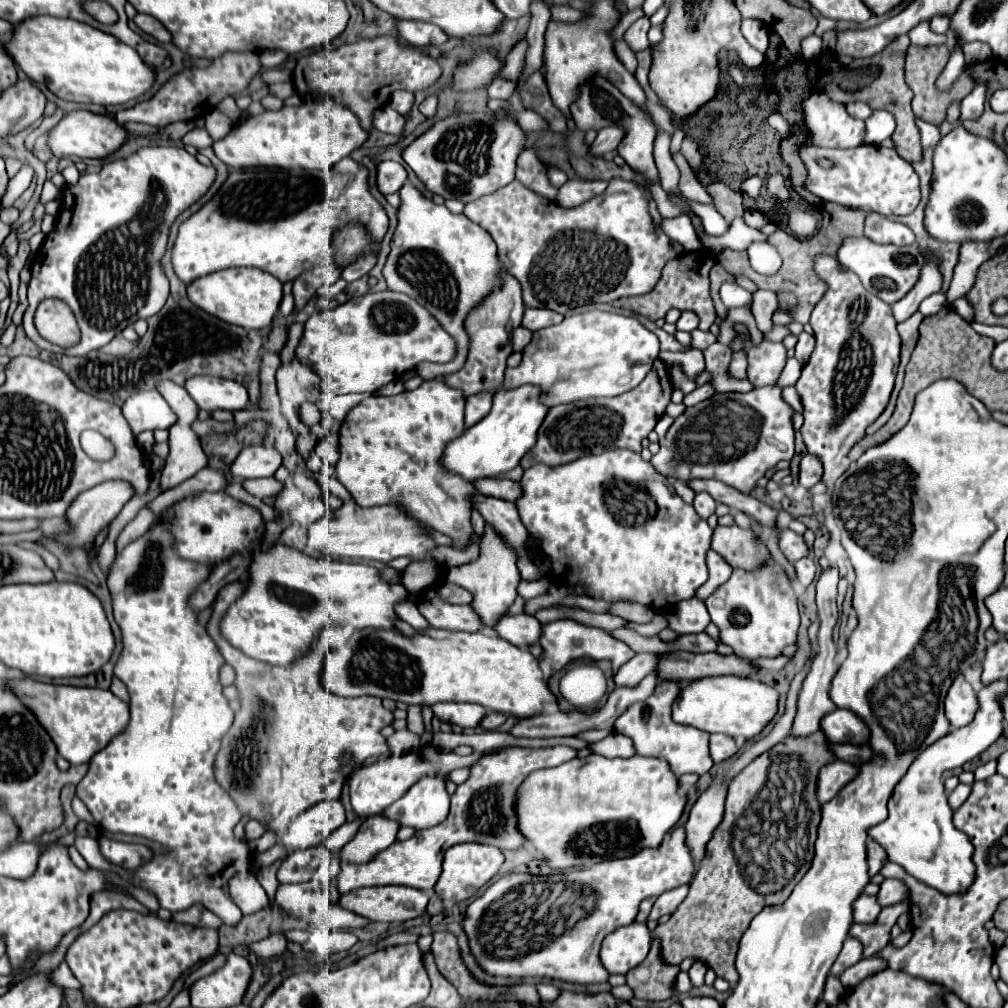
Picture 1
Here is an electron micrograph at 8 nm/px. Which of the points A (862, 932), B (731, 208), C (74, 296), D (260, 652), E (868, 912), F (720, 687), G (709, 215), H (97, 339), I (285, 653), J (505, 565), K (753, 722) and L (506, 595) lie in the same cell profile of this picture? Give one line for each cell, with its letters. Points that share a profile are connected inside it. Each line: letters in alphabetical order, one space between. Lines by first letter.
A
B
C H
D I
E
F K
G
J L

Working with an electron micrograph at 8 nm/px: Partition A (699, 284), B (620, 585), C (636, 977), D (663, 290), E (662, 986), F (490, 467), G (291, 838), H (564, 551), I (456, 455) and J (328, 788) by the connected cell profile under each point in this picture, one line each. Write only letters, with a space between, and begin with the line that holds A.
A D
B H
C E
F I
G
J

